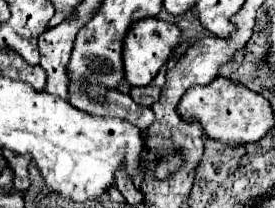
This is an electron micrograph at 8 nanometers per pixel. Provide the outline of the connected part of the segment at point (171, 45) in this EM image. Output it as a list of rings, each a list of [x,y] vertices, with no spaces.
[[[161,19],[139,21],[133,27],[133,31],[129,31],[129,37],[125,37],[125,53],[123,53],[125,79],[137,87],[149,85],[159,73],[159,69],[167,65],[169,59],[175,55],[175,49],[179,47],[179,39],[181,39],[181,29],[175,23],[167,23]]]

